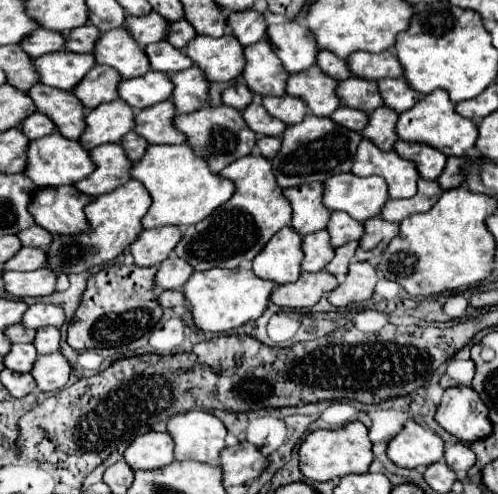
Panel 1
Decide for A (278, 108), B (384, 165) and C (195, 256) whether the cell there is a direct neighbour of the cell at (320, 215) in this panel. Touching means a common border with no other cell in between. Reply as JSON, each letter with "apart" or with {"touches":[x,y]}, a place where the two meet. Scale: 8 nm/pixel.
{"A":"apart","B":"apart","C":{"touches":[290,204]}}

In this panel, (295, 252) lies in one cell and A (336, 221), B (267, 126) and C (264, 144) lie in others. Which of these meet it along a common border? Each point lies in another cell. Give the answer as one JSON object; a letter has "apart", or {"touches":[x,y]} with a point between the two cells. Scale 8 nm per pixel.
{"A":"apart","B":"apart","C":"apart"}

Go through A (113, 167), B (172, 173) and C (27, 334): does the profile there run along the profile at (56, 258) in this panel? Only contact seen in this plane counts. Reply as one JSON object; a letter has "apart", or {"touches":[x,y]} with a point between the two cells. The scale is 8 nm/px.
{"A":{"touches":[113,190]},"B":{"touches":[149,195]},"C":"apart"}

